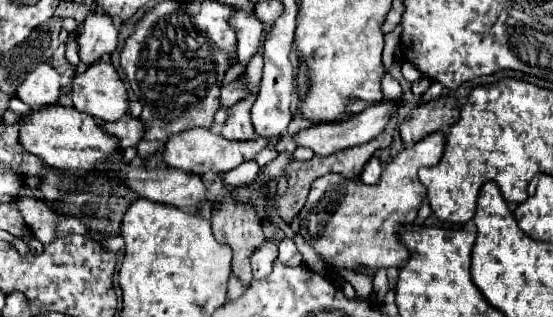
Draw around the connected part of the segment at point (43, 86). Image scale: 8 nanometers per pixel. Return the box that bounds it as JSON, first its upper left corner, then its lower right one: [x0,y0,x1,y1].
[16,64,60,108]

